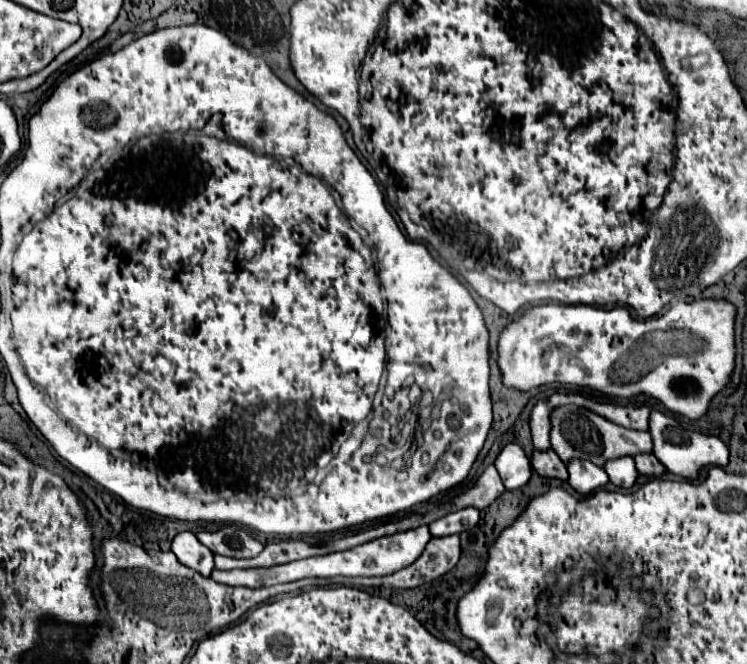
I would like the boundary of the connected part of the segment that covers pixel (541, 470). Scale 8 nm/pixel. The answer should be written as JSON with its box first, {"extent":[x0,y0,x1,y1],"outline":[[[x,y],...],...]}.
{"extent":[531,450,567,480],"outline":[[[535,450],[531,464],[539,476],[567,480],[567,466],[565,466],[565,462],[561,462],[561,458],[553,450],[547,450],[545,454]]]}

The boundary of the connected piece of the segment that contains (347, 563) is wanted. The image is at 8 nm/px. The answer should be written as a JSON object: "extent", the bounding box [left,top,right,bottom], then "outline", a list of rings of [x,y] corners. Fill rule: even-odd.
{"extent":[211,526,431,588],"outline":[[[419,526],[407,532],[395,532],[393,536],[383,536],[371,542],[365,542],[361,546],[355,546],[345,552],[333,552],[327,556],[307,558],[301,562],[271,566],[271,568],[233,568],[233,570],[213,570],[211,578],[217,582],[225,582],[229,586],[249,586],[249,588],[261,588],[261,586],[273,586],[283,582],[295,582],[301,578],[329,578],[329,576],[387,576],[393,574],[405,566],[409,566],[413,560],[417,560],[431,540],[429,526]]]}

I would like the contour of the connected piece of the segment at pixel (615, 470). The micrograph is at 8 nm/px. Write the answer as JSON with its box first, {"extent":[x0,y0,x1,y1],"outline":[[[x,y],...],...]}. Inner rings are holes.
{"extent":[605,458,639,488],"outline":[[[615,458],[613,462],[607,462],[605,472],[609,474],[611,482],[621,488],[631,488],[639,476],[635,462],[631,458]]]}

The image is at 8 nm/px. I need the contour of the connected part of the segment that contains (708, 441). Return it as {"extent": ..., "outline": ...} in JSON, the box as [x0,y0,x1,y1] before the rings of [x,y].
{"extent":[649,410,729,480],"outline":[[[657,410],[651,412],[649,432],[653,436],[653,454],[675,476],[681,476],[685,480],[697,480],[703,468],[711,468],[711,466],[725,468],[729,464],[729,448],[719,438],[685,430],[675,418],[663,412],[657,412]]]}

